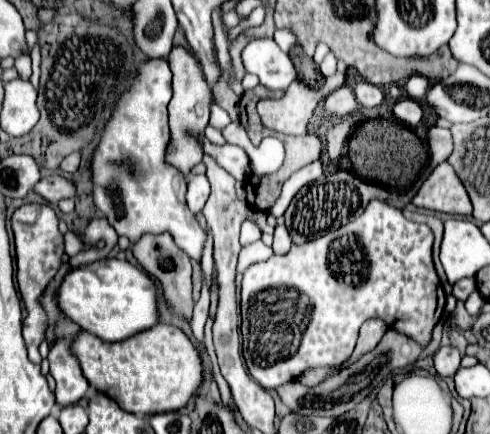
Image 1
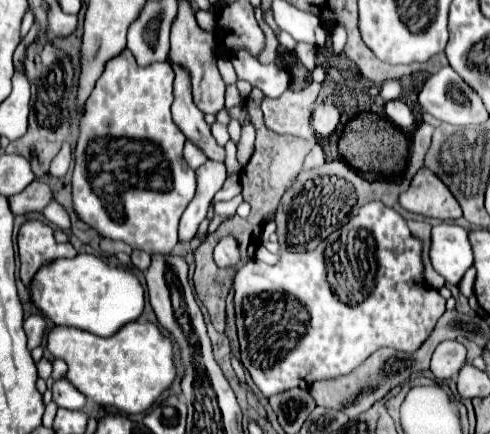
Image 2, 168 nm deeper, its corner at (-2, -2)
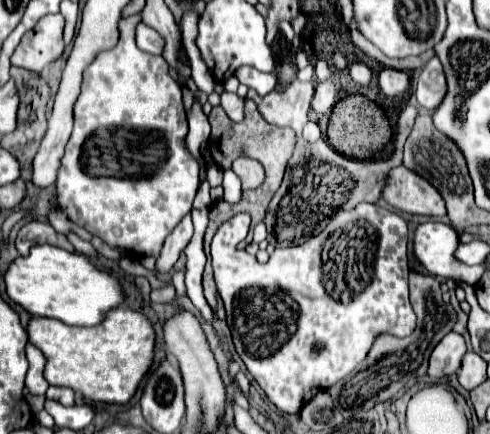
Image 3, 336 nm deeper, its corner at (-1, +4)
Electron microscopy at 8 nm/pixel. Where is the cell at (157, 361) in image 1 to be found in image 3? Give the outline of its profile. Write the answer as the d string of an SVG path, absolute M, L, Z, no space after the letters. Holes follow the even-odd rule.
M119 306L111 310L105 322L93 328L67 326L61 320L53 318L31 318L27 334L29 342L35 344L47 358L47 382L73 388L91 402L127 404L135 396L149 368L153 366L153 324L145 314L131 308Z

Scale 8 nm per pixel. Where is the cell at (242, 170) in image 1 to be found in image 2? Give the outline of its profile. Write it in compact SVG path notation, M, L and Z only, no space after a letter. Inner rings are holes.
M168 58L176 78L174 78L174 104L172 104L172 116L178 128L190 138L196 146L204 150L204 154L210 160L224 160L224 148L216 144L210 126L204 122L204 114L198 112L198 106L192 100L192 84L190 74L184 66L172 62Z

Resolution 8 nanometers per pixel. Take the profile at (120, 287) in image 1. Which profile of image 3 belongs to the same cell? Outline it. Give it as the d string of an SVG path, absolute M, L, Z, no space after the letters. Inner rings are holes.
M33 246L29 256L13 260L5 274L7 294L33 316L57 318L73 326L97 326L107 312L125 302L121 282L107 270L99 270L85 254L67 252L57 246Z

